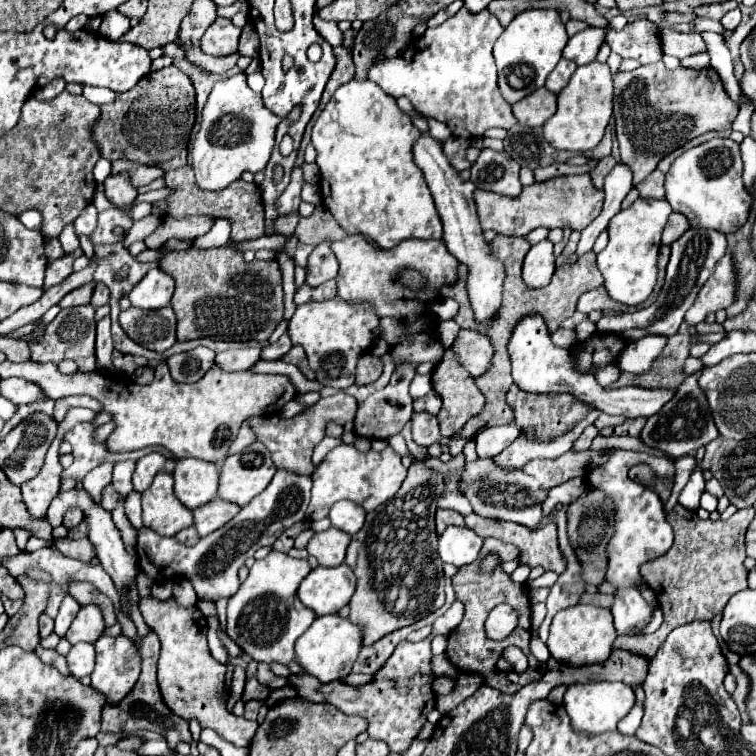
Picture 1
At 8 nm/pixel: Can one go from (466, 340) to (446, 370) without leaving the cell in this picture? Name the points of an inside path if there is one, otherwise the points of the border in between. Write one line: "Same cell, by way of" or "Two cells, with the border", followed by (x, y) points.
Two cells, with the border (451, 348), (454, 351), (454, 354), (456, 354), (457, 359), (460, 360), (461, 365), (471, 374), (471, 377), (475, 378)

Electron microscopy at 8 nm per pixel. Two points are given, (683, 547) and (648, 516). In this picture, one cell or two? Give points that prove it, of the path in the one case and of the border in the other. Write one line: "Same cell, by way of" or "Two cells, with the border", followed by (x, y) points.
Two cells, with the border (644, 582), (640, 566), (664, 555), (673, 546), (674, 531), (671, 524), (667, 521), (667, 514)

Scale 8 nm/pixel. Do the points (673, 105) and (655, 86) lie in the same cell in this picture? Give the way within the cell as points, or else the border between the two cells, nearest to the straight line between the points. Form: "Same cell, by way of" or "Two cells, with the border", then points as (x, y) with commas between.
Same cell, by way of (671, 108)

